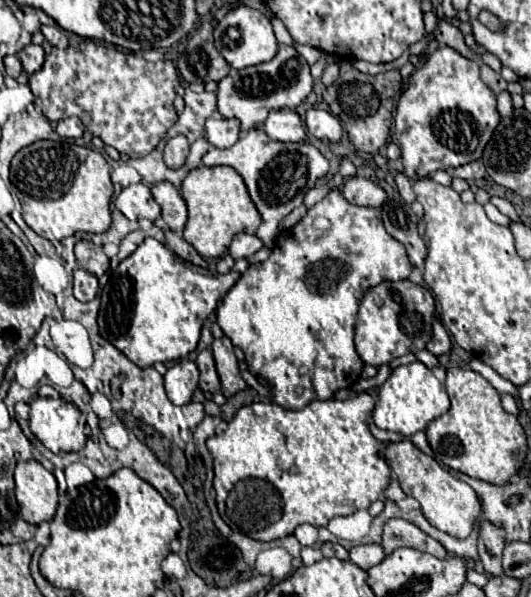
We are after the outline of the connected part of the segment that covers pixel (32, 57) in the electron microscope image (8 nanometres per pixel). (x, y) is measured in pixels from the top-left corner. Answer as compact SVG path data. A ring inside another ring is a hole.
M28 44L28 46L24 46L24 48L18 52L18 58L20 58L24 70L26 70L28 74L34 74L34 72L40 70L42 64L44 64L44 50L42 50L42 46Z

